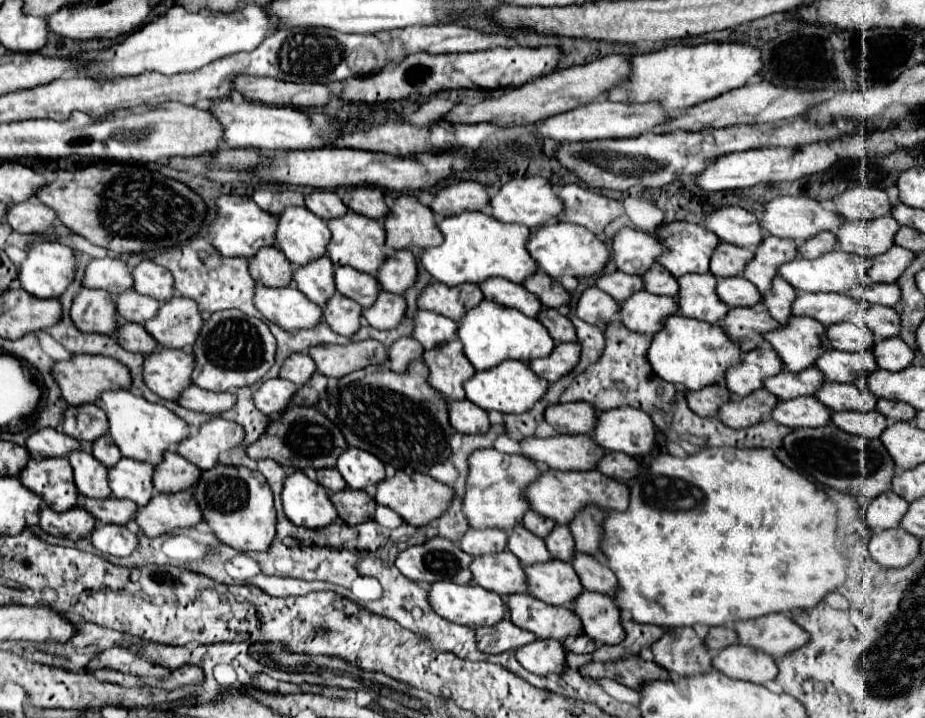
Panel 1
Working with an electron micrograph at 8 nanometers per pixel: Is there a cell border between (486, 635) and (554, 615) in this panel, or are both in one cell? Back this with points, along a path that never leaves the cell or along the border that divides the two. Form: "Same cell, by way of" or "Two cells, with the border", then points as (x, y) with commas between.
Two cells, with the border (507, 617), (508, 619), (510, 619), (510, 621), (513, 621), (514, 625), (520, 626), (523, 630), (532, 632), (536, 636), (536, 638)

